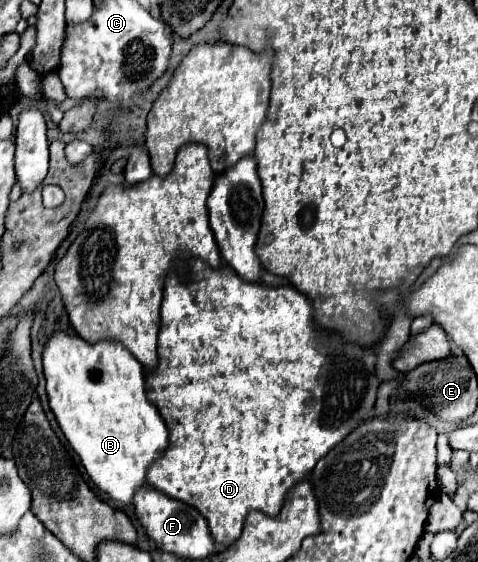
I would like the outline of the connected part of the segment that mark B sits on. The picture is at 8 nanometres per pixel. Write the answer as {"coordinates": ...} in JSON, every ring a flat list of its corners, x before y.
{"coordinates":[[57,332,45,344,43,350,43,370,47,380,47,396,49,406,67,438,75,454,81,458,85,472,95,482,95,486,105,492,115,504,131,504,133,496,147,482,147,468,159,460,159,456,167,450,169,432,159,416,159,410,147,402,143,366,135,360,135,356,123,346,115,342,87,344,77,334]]}

